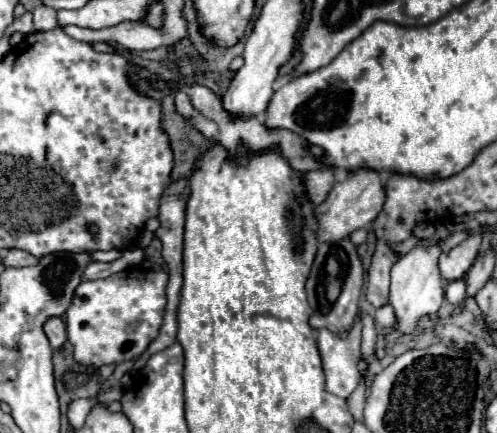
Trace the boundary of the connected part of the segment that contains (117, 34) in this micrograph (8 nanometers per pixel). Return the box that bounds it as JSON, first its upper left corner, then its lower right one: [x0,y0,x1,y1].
[62,21,170,51]

